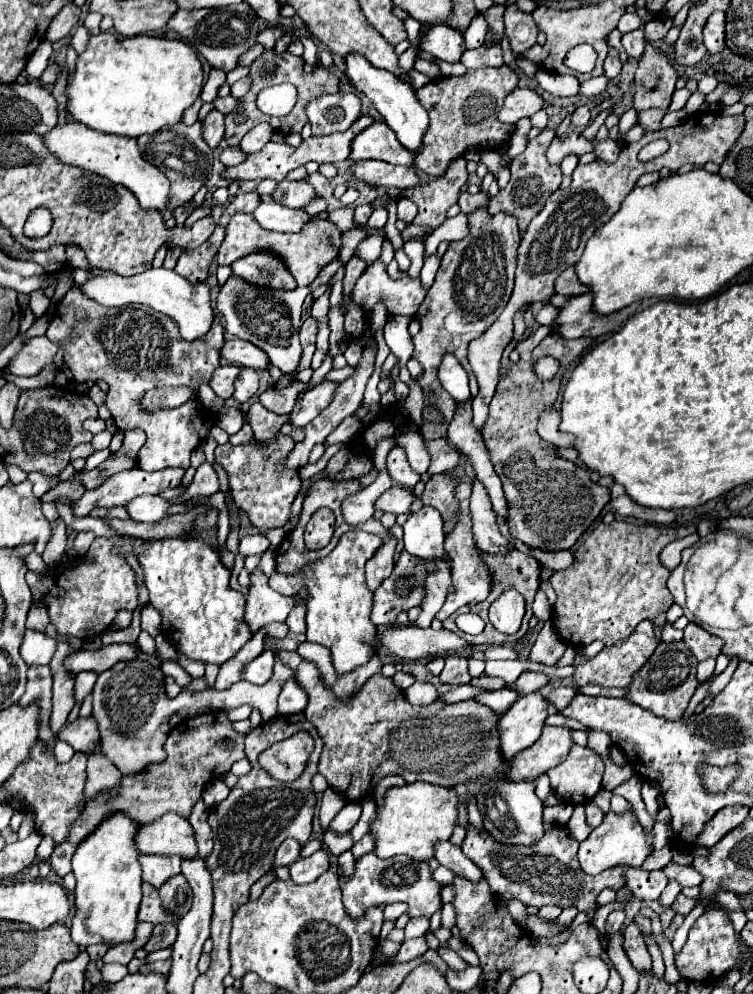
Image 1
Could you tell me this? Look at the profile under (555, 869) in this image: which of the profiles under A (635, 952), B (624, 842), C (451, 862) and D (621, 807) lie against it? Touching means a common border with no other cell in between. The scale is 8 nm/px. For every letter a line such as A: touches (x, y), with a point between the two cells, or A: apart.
A: apart
B: touches (585, 871)
C: touches (473, 862)
D: apart

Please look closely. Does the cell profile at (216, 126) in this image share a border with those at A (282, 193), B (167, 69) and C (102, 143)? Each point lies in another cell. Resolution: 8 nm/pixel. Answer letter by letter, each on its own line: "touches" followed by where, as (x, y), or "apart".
A: apart
B: apart
C: apart

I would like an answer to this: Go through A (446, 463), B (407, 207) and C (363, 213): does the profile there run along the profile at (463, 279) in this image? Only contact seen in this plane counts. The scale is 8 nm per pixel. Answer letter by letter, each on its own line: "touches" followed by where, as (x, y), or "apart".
A: touches (436, 438)
B: apart
C: apart

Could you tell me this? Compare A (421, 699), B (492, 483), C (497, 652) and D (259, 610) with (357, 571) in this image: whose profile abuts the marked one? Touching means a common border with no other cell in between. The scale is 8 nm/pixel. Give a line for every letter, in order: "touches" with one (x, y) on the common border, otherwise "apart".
A: apart
B: apart
C: apart
D: touches (277, 591)

